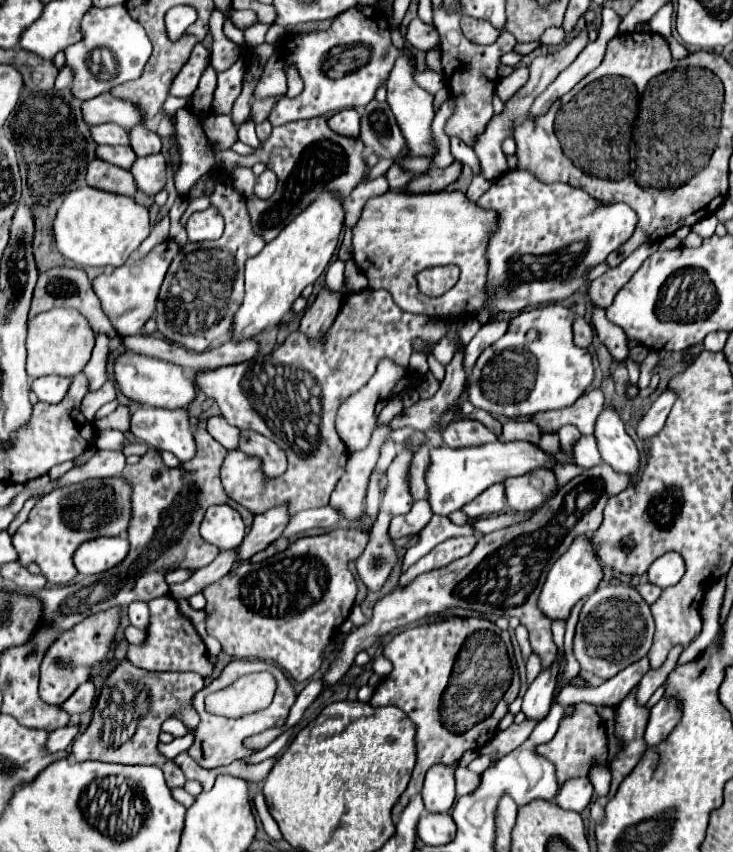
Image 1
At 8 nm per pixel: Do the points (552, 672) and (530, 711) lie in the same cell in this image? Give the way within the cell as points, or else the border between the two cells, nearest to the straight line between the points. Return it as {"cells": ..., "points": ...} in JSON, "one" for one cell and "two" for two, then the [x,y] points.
{"cells":"one","points":[[549,688],[533,710]]}

